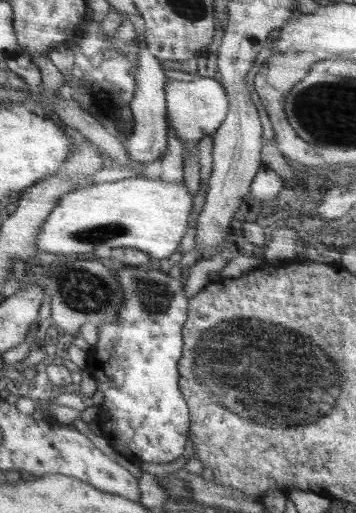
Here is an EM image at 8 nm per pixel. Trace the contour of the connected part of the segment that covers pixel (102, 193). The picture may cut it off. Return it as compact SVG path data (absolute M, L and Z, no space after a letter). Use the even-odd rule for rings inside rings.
M125 178L114 183L78 187L64 196L48 216L35 241L41 252L96 255L101 246L113 249L126 247L148 253L163 262L178 249L186 231L192 195L184 184L146 178Z

